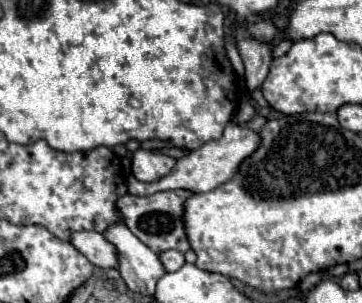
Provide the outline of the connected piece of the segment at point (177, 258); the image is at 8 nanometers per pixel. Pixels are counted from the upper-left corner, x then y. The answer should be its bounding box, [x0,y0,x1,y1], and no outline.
[160,250,184,272]

